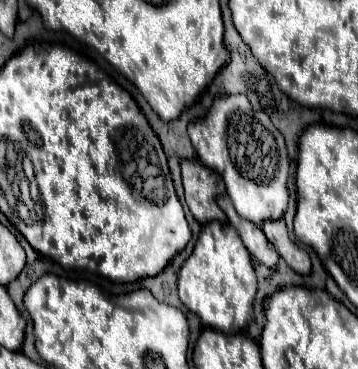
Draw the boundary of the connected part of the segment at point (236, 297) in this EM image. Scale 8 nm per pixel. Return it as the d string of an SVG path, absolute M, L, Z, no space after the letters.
M210 222L202 228L192 256L178 272L178 294L182 304L202 318L204 326L222 332L240 332L252 320L252 302L256 296L252 256L230 224Z

